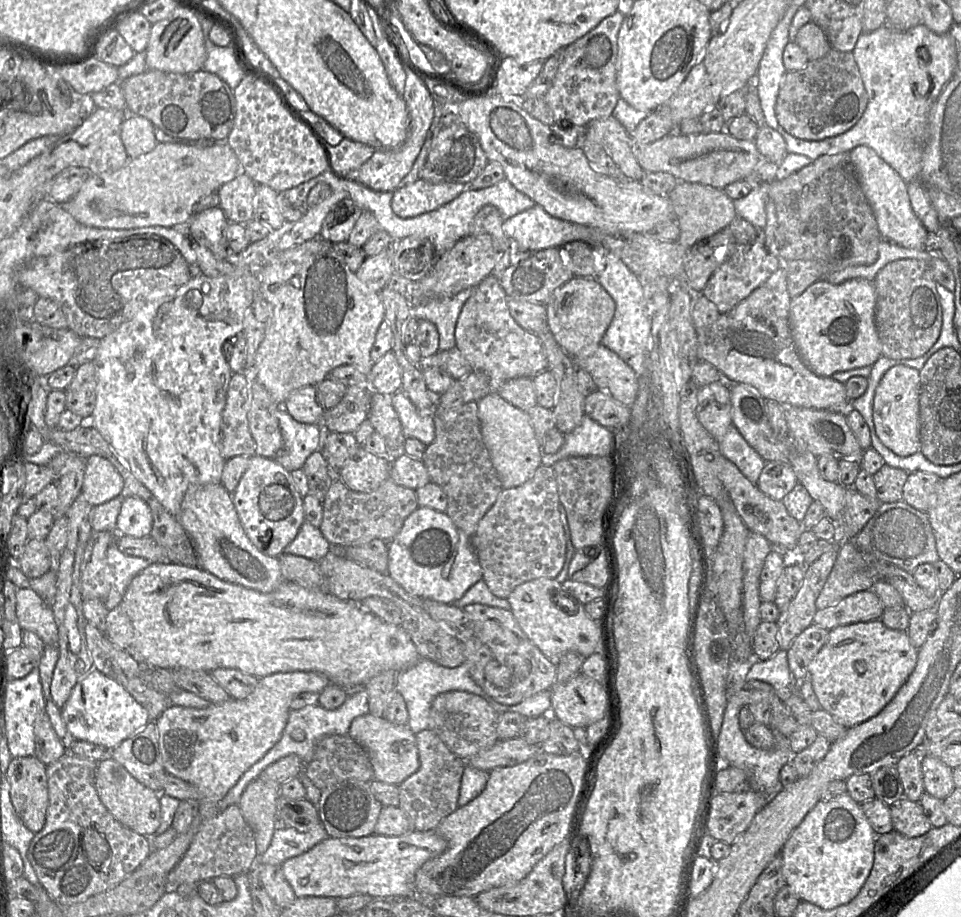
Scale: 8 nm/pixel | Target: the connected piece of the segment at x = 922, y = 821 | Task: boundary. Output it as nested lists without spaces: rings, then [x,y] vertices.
[[[902,798],[890,806],[893,830],[909,837],[919,837],[927,833],[932,825],[919,802]]]

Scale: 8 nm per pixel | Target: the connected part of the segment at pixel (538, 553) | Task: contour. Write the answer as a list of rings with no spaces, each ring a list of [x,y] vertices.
[[[540,465],[523,485],[502,490],[494,505],[478,523],[470,537],[472,547],[483,571],[483,581],[493,595],[507,599],[519,585],[532,580],[555,579],[566,558],[566,539],[559,514],[560,500],[557,481],[552,467]]]

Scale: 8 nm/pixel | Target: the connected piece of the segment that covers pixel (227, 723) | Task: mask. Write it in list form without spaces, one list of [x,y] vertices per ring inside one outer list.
[[[316,671],[275,673],[259,678],[253,692],[242,700],[231,698],[221,704],[210,704],[204,709],[168,705],[155,722],[166,773],[197,788],[199,800],[196,807],[199,803],[218,804],[240,777],[280,740],[289,712],[292,710],[290,708],[292,699],[304,692],[319,694],[330,684],[331,681],[326,675]]]

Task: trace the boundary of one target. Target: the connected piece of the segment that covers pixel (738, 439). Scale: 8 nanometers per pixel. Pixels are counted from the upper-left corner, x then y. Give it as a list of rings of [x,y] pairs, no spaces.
[[[730,426],[726,434],[717,440],[722,455],[731,461],[750,482],[757,485],[766,461],[750,446],[737,428]]]

